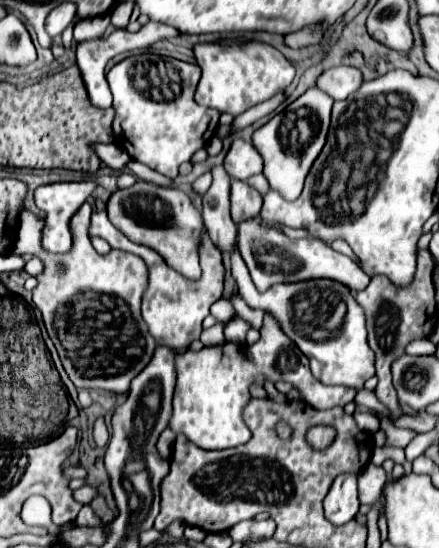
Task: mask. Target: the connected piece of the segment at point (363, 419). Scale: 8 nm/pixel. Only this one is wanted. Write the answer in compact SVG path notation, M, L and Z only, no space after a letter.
M356 412L354 418L356 418L356 422L358 422L358 426L360 426L362 430L368 430L368 432L372 432L372 434L380 428L380 420L378 416L372 412L364 412L364 414Z

